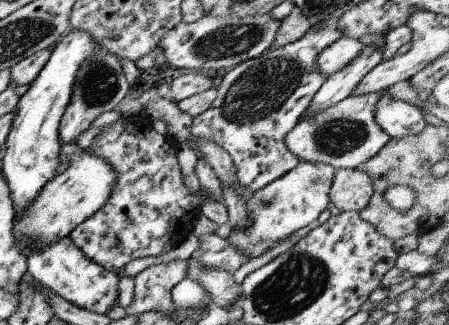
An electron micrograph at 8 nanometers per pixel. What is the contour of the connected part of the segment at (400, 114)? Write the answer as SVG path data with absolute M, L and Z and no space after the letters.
M387 90L379 95L373 111L375 121L389 138L403 139L416 135L426 127L419 109L409 103L395 101Z

